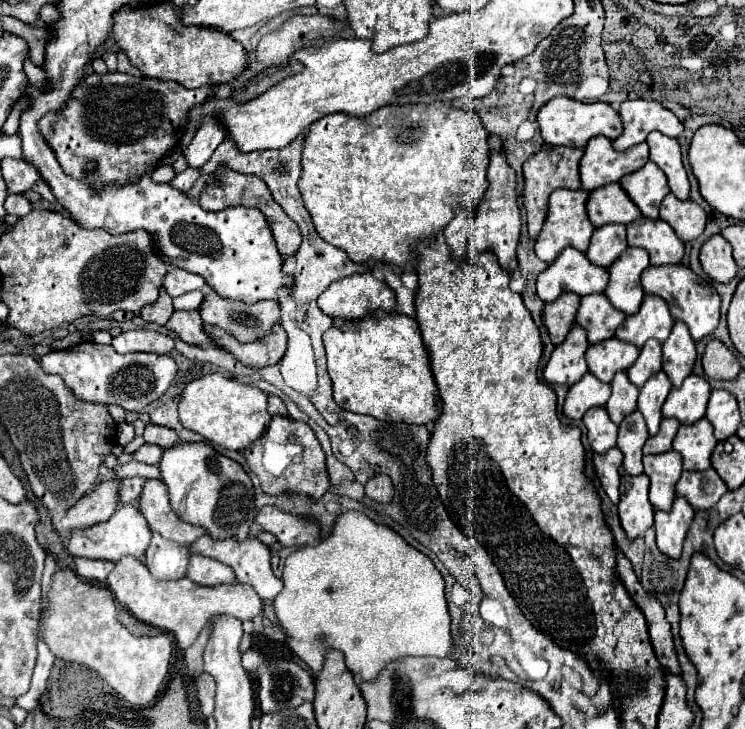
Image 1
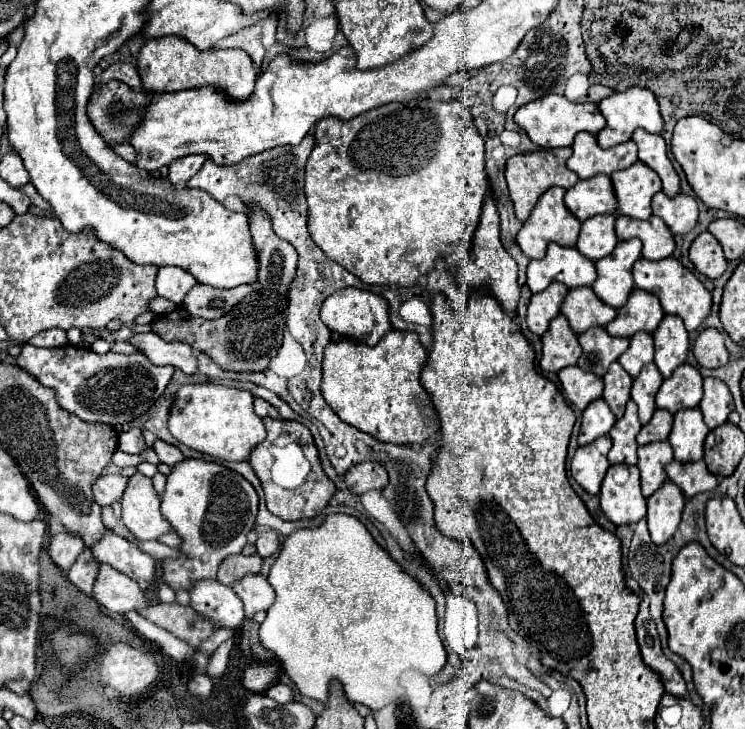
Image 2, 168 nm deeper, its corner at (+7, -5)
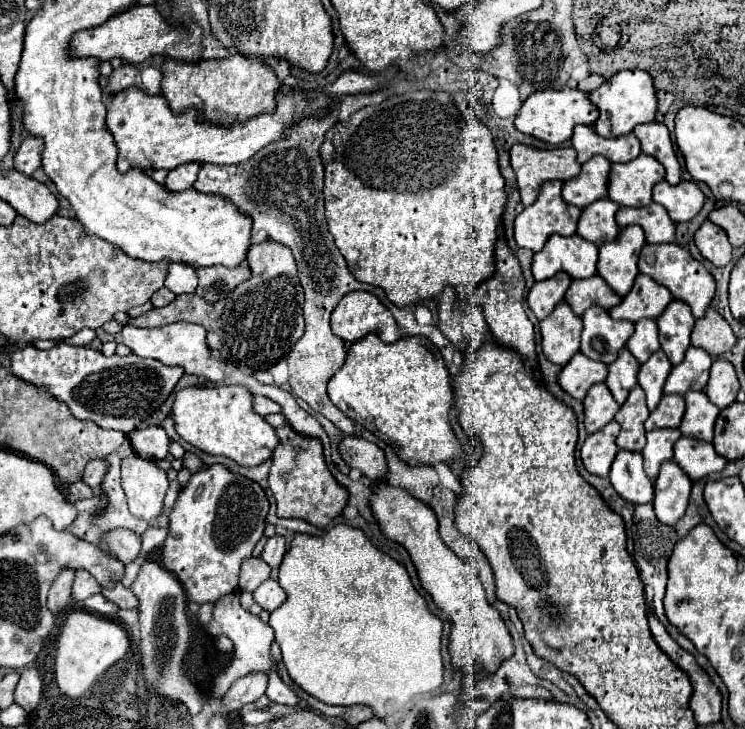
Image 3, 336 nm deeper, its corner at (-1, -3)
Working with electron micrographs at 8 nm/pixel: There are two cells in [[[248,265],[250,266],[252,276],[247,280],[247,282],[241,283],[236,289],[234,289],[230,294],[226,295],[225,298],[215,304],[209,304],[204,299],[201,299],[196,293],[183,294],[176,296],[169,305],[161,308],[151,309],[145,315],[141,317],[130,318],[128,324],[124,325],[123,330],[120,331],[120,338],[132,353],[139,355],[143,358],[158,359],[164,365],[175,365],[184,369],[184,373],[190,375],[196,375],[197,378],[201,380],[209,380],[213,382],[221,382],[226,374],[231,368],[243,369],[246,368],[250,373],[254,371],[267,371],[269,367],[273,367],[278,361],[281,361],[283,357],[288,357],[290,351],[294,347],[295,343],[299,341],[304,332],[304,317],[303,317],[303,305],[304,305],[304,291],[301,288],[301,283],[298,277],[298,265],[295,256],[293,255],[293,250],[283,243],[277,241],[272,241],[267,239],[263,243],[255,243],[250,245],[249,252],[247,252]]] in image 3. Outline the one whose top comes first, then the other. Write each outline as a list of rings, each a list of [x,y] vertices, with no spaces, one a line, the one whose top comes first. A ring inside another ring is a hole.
[[[267,239],[263,243],[250,245],[247,252],[248,265],[252,276],[247,282],[241,283],[230,294],[215,304],[209,304],[196,293],[176,296],[169,305],[151,309],[141,317],[130,318],[129,324],[141,328],[159,328],[175,322],[195,323],[204,327],[207,345],[222,358],[231,368],[246,368],[250,373],[267,371],[283,357],[288,357],[295,343],[304,332],[304,291],[298,277],[298,265],[293,250],[283,243]]]
[[[175,322],[159,328],[141,328],[126,324],[120,331],[120,338],[132,353],[143,358],[158,359],[164,365],[175,365],[184,369],[184,373],[196,375],[201,380],[221,382],[230,367],[207,345],[207,331],[195,323]]]

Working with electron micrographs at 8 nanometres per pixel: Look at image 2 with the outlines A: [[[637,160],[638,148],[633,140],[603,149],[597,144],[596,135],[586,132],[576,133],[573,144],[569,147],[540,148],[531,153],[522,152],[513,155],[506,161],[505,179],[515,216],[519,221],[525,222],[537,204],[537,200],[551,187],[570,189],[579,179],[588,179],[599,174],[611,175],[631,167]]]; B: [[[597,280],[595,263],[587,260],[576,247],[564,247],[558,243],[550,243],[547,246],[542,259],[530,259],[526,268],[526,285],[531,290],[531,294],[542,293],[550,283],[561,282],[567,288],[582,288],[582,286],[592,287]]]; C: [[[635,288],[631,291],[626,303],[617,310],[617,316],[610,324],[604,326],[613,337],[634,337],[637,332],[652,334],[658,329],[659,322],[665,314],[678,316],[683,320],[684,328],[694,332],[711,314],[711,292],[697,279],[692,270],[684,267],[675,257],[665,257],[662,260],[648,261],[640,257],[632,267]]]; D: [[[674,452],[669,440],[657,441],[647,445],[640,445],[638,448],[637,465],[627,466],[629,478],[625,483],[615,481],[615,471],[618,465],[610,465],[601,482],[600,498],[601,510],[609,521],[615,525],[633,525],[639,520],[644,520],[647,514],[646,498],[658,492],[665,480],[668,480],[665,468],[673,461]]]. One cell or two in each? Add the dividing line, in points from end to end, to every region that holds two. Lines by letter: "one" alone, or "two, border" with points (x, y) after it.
A: two, border (570, 146), (572, 152), (565, 163), (580, 178)
B: one
C: two, border (635, 288), (641, 288), (654, 295), (666, 313)
D: two, border (636, 465), (639, 472), (640, 491), (645, 498)

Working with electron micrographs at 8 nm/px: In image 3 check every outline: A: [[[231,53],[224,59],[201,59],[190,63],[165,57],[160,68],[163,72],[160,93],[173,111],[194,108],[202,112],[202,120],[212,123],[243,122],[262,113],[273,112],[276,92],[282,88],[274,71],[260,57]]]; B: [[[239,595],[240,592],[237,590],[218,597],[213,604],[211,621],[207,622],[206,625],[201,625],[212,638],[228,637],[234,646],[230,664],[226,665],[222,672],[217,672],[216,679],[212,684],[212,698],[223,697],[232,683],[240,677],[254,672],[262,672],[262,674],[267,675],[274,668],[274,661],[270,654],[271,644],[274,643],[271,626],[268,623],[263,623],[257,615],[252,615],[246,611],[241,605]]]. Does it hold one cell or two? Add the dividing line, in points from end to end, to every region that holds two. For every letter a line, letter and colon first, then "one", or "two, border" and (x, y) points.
A: one
B: one

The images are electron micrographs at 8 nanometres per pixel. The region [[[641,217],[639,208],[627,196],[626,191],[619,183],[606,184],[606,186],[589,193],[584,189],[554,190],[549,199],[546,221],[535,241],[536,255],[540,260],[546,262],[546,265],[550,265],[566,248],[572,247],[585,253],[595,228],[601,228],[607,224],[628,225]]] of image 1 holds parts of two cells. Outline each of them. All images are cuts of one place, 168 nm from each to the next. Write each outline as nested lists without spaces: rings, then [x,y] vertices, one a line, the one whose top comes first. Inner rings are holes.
[[[619,183],[606,184],[589,194],[586,209],[588,218],[595,228],[607,224],[628,225],[642,217],[639,208]]]
[[[584,189],[554,190],[549,199],[548,214],[543,224],[542,231],[535,241],[535,252],[540,260],[546,262],[546,265],[552,264],[557,260],[560,253],[566,248],[572,247],[585,253],[590,245],[590,239],[595,230],[588,218],[586,204],[590,194]]]

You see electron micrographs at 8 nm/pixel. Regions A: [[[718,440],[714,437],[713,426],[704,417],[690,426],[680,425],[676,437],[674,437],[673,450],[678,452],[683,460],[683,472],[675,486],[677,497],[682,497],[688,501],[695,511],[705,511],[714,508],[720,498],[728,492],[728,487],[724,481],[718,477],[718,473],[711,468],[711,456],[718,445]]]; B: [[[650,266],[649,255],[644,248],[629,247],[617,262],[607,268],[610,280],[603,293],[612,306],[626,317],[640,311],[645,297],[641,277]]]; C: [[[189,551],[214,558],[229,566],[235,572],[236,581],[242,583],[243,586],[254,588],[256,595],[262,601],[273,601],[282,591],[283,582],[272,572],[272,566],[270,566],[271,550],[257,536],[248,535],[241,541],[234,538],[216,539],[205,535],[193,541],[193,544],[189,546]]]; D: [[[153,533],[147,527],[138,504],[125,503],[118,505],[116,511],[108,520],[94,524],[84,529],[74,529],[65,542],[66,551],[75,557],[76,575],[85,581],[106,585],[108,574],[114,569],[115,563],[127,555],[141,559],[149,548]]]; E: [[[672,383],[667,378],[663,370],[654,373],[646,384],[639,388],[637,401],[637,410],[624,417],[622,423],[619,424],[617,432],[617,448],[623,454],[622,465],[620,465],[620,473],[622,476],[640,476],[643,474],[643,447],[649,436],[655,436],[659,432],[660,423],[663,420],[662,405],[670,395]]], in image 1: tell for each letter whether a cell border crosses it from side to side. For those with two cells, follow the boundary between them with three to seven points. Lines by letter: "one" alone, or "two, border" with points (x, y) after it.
A: two, border (710, 467), (702, 471), (683, 471)
B: one
C: one
D: two, border (75, 557), (110, 559), (115, 562)
E: two, border (637, 410), (641, 413), (649, 435)

